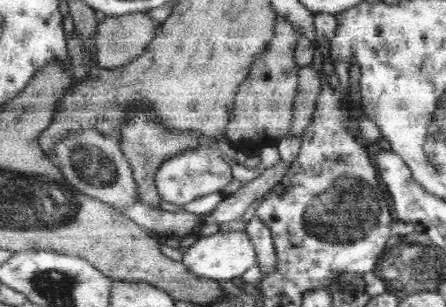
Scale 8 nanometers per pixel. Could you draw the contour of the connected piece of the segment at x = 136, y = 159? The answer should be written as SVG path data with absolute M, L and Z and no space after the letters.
M137 112L135 116L129 118L127 124L123 124L121 128L121 140L117 142L123 154L129 159L132 173L135 177L135 183L137 183L140 192L139 200L147 206L159 209L159 203L162 198L157 191L155 185L155 174L157 174L157 168L169 160L171 156L175 154L181 154L189 148L201 148L201 146L212 146L213 139L206 136L199 136L192 130L170 130L166 126L162 126L160 122L153 122L149 118L149 114L143 114L143 112Z

